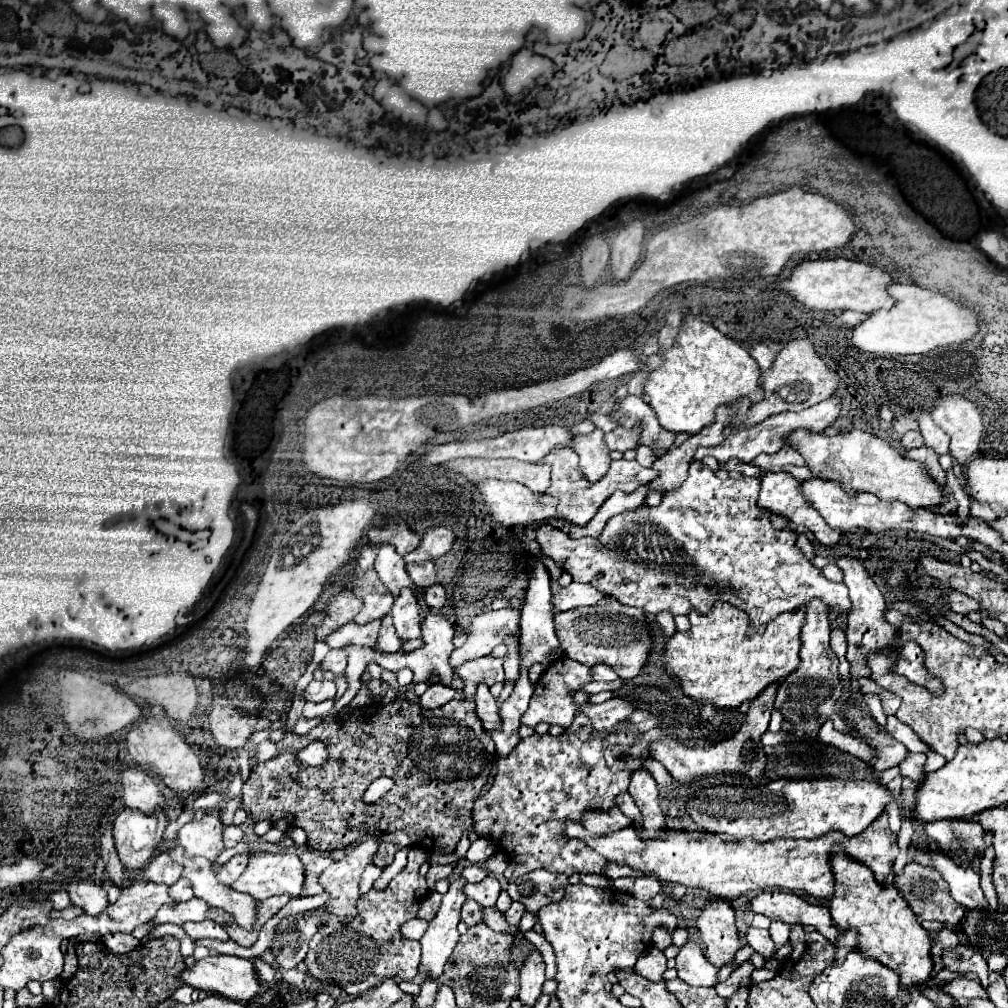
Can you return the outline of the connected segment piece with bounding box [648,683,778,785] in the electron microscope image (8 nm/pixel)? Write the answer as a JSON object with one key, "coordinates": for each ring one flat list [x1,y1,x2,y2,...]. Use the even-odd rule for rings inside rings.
{"coordinates":[[772,683,750,703,750,709,744,717,742,727,728,741,720,741,714,747,690,749,686,745,680,745,678,741,672,741,672,739,658,739,658,741,650,743,648,753,652,753,652,757,656,761,660,761,666,767,666,771,674,779,680,781,680,785,688,785,692,781,692,777,698,777,698,775,720,775,720,773,740,773,752,781,762,781,764,767,766,767,766,753,762,751,760,735,768,729,770,711,774,707,776,691,778,691,778,683]]}

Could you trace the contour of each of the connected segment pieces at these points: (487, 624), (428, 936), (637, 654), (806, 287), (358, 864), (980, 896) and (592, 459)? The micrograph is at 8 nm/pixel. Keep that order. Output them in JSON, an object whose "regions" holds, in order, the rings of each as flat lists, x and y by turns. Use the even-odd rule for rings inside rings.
{"regions":[[[500,609,476,615,470,623,466,643,452,651,450,665,456,669,470,659,490,655,492,649,500,645,506,635,518,633,518,621,520,609]],[[464,877,450,881,450,889,442,899,438,915,428,923,428,931,420,939,422,945,420,969,430,979,436,979,444,971,444,963,450,959,458,943,460,933,456,927,460,923,460,909,466,901,464,885,466,885]],[[604,597,592,607,580,607,554,615,556,635,560,639,564,657,578,661,582,665,594,667,598,663,610,665,620,679,632,679,642,671,650,651,650,627,646,623,644,611,636,607,624,607,616,599]],[[818,259,800,263,790,279,780,281,780,289,810,309,852,309,862,313,874,313,878,309,892,309,896,305,896,301,888,293,888,285,892,283,894,277,884,277,884,271,874,271,872,265,862,261]],[[368,837,356,843,340,861,332,863,320,873,320,885,330,895,320,911,340,917,340,923,344,925,356,917,360,875,370,865,374,853,378,851,378,845,378,839]],[[930,843,924,847,924,853,920,857,916,857,914,861,920,863,922,867,936,869,942,875,942,879,948,883,950,895,958,905,976,907,976,909,988,907,988,901,986,901,982,887,980,887,980,877,972,869,968,869,968,867,964,869,964,867,954,865,954,861,948,859,946,855,932,851]],[[594,429,588,435,576,435,572,439,572,449,580,457,582,475,588,481,602,479,612,463,610,451,604,447,604,433,600,429]]]}

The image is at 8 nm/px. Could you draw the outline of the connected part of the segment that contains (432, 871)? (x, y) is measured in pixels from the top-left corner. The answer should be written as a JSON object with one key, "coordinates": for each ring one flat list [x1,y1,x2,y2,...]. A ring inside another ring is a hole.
{"coordinates":[[454,864,431,865,425,877,429,892,434,891,433,888,436,881,449,877,449,875,453,872,453,867]]}

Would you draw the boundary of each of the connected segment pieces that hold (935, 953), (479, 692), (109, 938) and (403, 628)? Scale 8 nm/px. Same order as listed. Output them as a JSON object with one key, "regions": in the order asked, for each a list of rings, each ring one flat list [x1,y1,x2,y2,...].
{"regions":[[[940,929,936,935,932,935,932,949,930,949,930,955,932,955,932,961,934,961,934,969,932,969,932,979,940,973,940,969,944,967,942,965,942,955,944,955,944,949,952,949,960,943,956,931,952,929]],[[480,685,476,689,476,717,482,721,482,727,486,731,500,727,500,715,498,715,498,701,490,695,490,689]],[[122,933,100,935,100,941,114,953,128,953,134,947,134,937,132,935,122,935]],[[404,587,400,591,400,595,394,599,394,607,392,607,392,617,394,617,394,625,398,625,398,633,400,639,410,641,420,637,420,615,418,615,420,607,418,601,414,597,414,591]]]}

